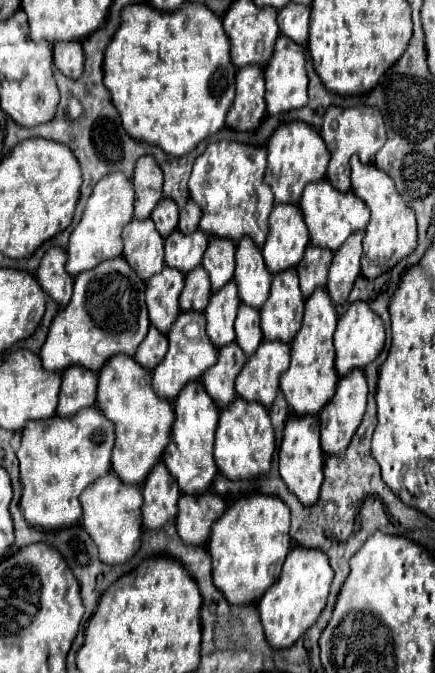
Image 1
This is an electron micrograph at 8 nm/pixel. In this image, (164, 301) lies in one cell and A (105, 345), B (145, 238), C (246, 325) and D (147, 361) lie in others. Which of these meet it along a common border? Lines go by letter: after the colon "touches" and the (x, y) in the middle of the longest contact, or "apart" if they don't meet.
A: touches (145, 303)
B: touches (156, 273)
C: apart
D: touches (157, 329)

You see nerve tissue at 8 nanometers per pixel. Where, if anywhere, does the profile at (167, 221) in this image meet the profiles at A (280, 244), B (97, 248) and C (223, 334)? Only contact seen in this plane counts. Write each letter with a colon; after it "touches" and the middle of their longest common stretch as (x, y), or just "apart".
A: apart
B: apart
C: apart

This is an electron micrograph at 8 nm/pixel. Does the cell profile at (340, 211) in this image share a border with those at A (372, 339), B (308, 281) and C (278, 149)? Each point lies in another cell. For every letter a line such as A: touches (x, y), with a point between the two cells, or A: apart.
A: apart
B: touches (322, 247)
C: touches (306, 184)

